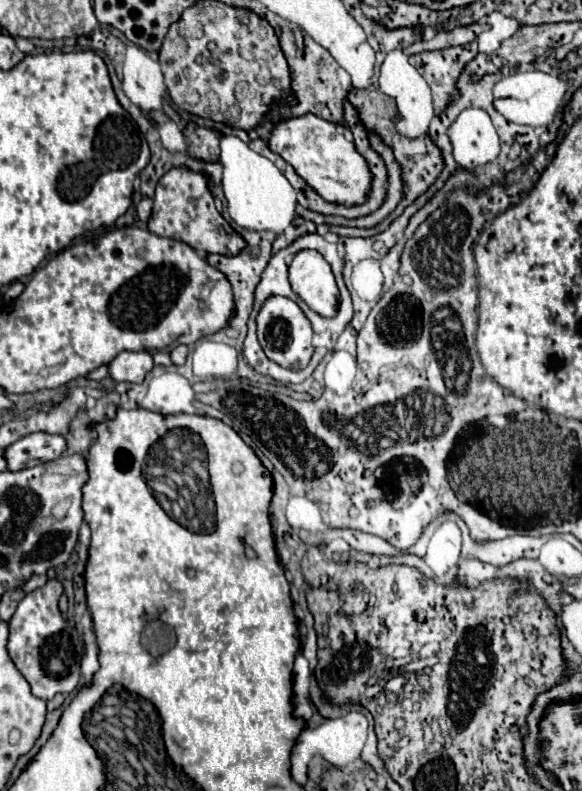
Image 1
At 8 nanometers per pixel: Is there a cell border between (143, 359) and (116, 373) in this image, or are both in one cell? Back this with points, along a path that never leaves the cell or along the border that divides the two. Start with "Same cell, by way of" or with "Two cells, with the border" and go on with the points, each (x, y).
Same cell, by way of (129, 363)

